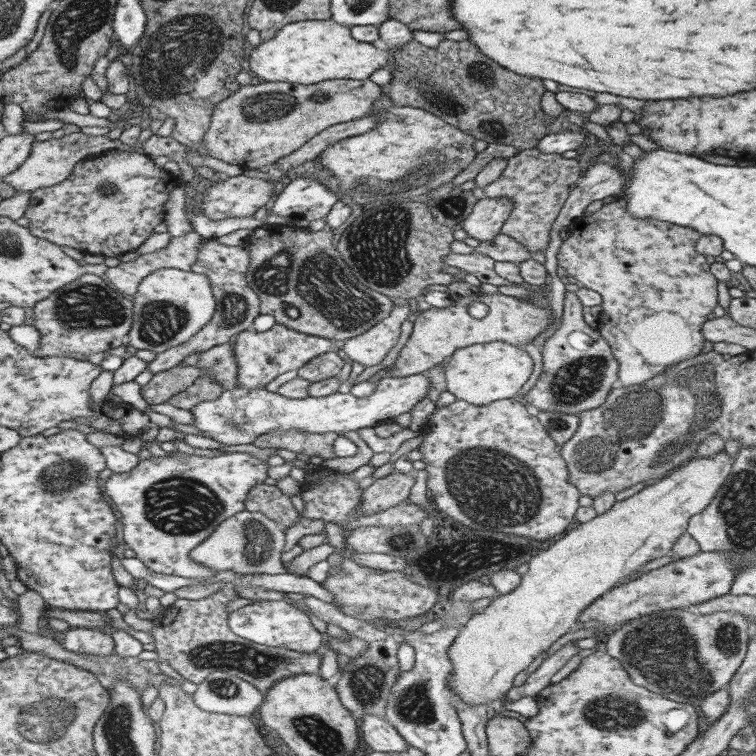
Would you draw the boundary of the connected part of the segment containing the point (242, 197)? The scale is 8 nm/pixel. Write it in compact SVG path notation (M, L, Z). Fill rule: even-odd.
M239 174L209 184L202 202L202 214L211 220L246 218L266 205L274 186L264 178Z

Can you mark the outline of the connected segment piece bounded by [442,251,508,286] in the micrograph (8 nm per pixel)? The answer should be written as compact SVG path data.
M478 251L470 254L450 253L448 256L444 256L442 261L446 263L446 266L454 266L465 273L474 274L481 283L486 282L486 284L494 284L494 286L508 284L507 280L496 274L494 259L478 253Z

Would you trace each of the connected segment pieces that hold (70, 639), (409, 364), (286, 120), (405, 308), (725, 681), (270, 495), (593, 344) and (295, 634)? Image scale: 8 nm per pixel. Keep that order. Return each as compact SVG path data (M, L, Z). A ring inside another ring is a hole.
M73 627L65 631L61 643L66 649L92 655L110 655L115 652L115 642L111 631Z
M500 292L495 294L478 293L473 296L458 297L454 299L452 306L448 306L448 308L431 307L431 309L426 311L419 311L411 318L413 330L405 346L401 349L397 360L394 362L393 368L388 370L388 376L390 377L398 378L426 372L426 370L440 364L444 359L450 358L458 349L473 344L502 341L523 347L528 342L534 342L534 338L542 331L545 331L555 320L550 308L538 308L538 306L534 306L528 300L522 300L516 296L504 296ZM474 300L484 302L488 306L488 314L483 318L474 318L468 313L468 304Z
M337 79L323 81L314 85L300 85L292 83L276 83L263 81L260 84L241 86L234 94L226 97L216 105L211 116L211 125L204 134L202 143L208 149L208 156L218 158L228 164L236 164L243 169L257 169L260 166L274 164L276 160L298 150L315 134L325 128L358 120L370 114L372 104L382 93L381 86L372 80Z
M392 298L394 306L390 314L362 334L338 345L345 359L358 362L365 368L380 364L386 354L398 344L402 323L410 318L408 299Z
M672 608L626 621L609 636L605 649L610 656L620 661L636 685L673 702L696 704L728 686L746 656L748 638L753 635L751 629L748 617L740 612L718 611L702 614L688 608Z
M262 484L252 488L244 507L250 512L260 512L276 521L284 529L289 529L301 520L289 498L280 488Z
M568 291L564 296L562 321L541 348L543 373L521 402L532 404L541 412L579 415L604 404L613 387L618 385L618 362L614 359L608 341L598 329L591 328L584 321L584 308L577 294Z
M263 600L248 604L229 613L227 625L236 635L261 645L288 648L306 653L319 650L323 653L324 651L325 636L312 625L304 611L290 605L290 601L287 602L287 600Z

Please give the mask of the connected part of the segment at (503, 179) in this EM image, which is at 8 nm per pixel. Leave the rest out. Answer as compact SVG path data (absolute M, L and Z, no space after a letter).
M534 147L512 156L500 177L484 188L484 196L510 197L514 210L501 228L501 233L526 245L530 254L536 251L546 252L552 223L560 215L566 198L570 196L571 187L580 176L582 170L578 160L564 158L558 153L544 153Z

